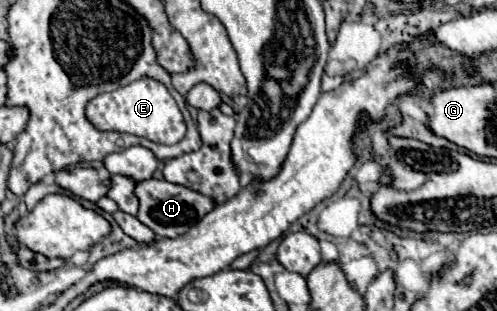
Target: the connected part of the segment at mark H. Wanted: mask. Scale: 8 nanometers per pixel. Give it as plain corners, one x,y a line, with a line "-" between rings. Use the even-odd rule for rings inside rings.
154,177
138,183
136,189
134,189
134,195
140,201
138,215
136,215
138,221
142,221
146,227
150,227
160,237
178,237
178,235
186,233
208,211
214,209
212,199
208,199
208,197
204,197
204,195
188,189
188,187
174,185
174,183
168,183
164,179
154,179

